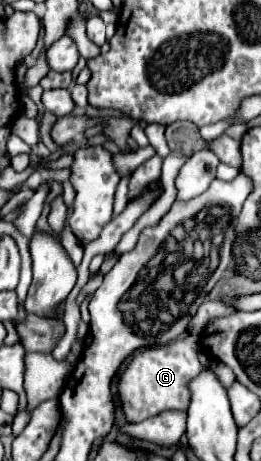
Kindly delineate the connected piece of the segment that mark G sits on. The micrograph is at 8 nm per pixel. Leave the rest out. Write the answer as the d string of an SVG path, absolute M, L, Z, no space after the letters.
M191 334L189 338L171 342L169 346L145 348L139 350L139 354L133 354L117 376L119 380L117 394L127 420L141 422L163 410L187 410L189 406L187 382L189 378L195 378L201 370L199 350L201 350L199 336Z

